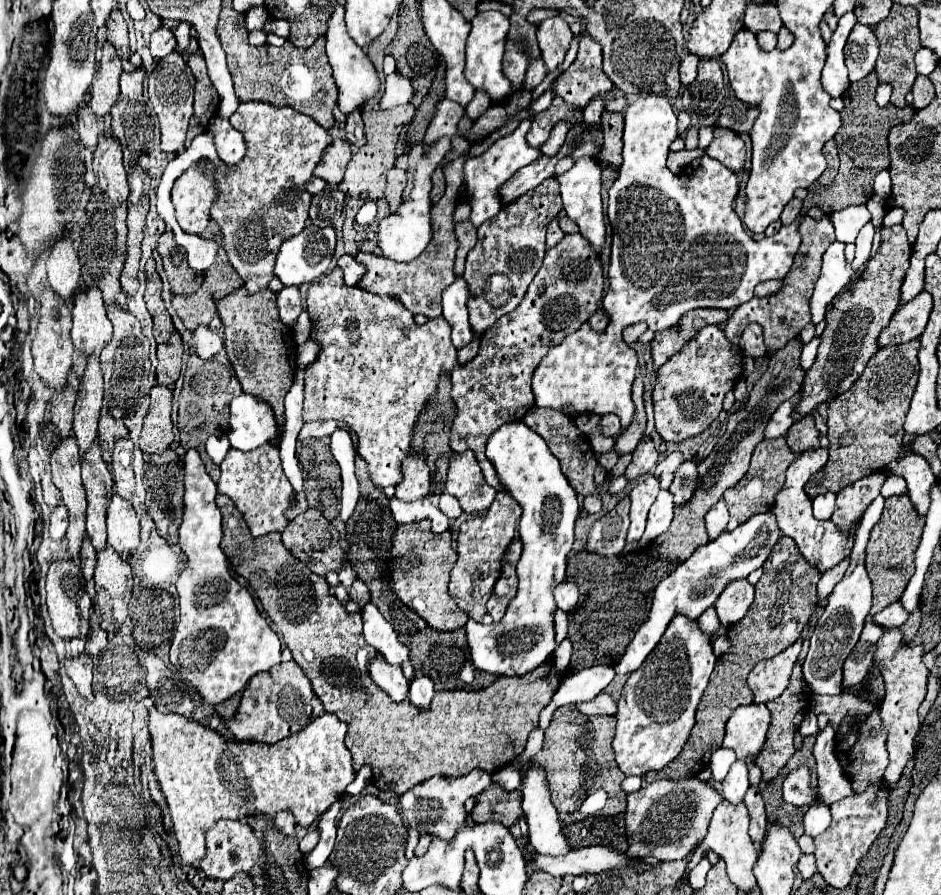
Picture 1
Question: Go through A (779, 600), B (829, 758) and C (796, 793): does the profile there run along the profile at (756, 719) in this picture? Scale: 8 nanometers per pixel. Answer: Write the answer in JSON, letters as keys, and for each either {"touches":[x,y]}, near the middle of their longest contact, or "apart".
{"A":{"touches":[729,718]},"B":"apart","C":"apart"}

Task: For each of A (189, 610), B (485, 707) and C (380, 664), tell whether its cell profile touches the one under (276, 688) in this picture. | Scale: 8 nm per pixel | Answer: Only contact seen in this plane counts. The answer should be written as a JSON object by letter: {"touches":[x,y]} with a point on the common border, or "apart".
{"A":{"touches":[258,673]},"B":{"touches":[305,675]},"C":"apart"}

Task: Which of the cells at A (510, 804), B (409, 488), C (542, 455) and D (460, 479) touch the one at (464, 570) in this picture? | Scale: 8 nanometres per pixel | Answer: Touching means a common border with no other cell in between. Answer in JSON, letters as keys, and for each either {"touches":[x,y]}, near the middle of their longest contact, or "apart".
{"A":"apart","B":"apart","C":{"touches":[519,518]},"D":{"touches":[488,507]}}

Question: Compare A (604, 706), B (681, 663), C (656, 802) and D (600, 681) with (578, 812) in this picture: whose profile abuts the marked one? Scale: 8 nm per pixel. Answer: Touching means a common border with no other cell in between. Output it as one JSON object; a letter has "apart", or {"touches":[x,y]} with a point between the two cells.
{"A":{"touches":[591,714]},"B":{"touches":[614,751]},"C":{"touches":[626,802]},"D":{"touches":[556,710]}}

